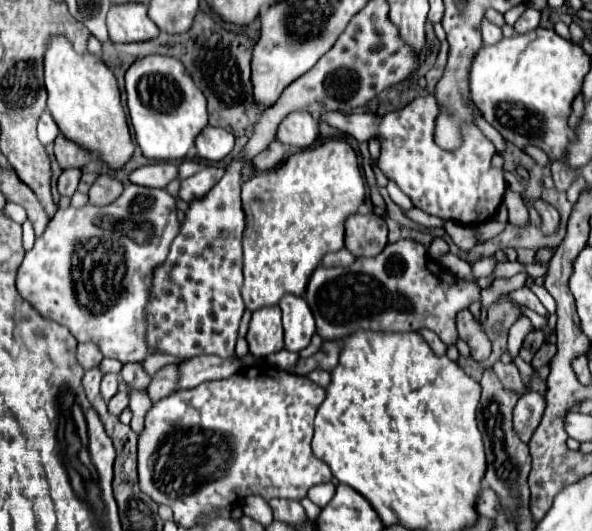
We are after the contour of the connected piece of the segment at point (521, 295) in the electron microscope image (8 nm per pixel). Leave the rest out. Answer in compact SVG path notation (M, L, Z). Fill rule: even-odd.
M520 287L518 291L510 293L508 297L510 297L510 299L514 299L514 301L518 301L518 303L522 303L522 305L526 305L526 307L530 307L530 309L532 309L532 311L536 311L538 315L548 317L548 311L544 309L544 305L538 301L538 297L536 297L528 287Z

